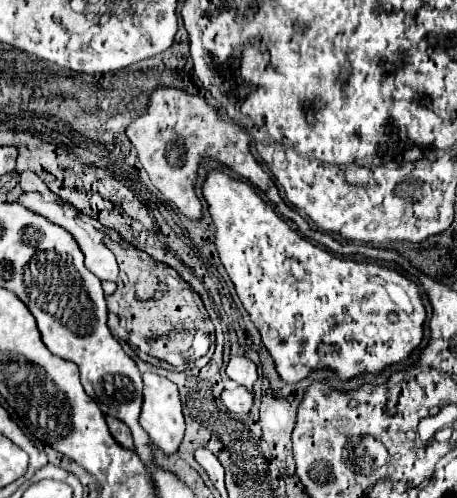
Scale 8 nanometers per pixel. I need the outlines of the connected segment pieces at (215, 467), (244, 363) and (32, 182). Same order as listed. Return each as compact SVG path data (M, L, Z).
M204 447L196 449L196 461L206 469L210 479L224 479L224 467L216 459L216 455Z
M230 357L226 373L230 379L234 379L238 385L244 385L246 389L252 389L258 379L256 365L248 357Z
M26 171L26 173L22 173L20 187L22 187L22 191L40 191L42 195L50 193L50 191L48 191L48 187L46 187L46 185L40 181L40 177L38 177L38 175L34 175L32 171Z

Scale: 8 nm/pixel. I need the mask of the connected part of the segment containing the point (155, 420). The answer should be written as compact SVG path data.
M144 373L142 377L144 377L144 403L140 413L140 425L150 435L150 441L160 451L164 451L164 455L174 455L184 437L184 415L178 397L178 387L166 377L160 377L156 373Z

